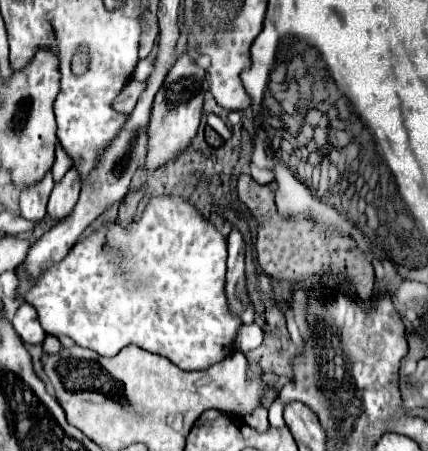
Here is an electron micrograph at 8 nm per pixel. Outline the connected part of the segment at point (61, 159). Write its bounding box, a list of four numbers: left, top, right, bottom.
[51,143,71,181]

